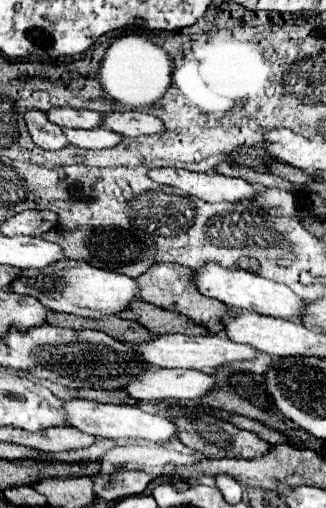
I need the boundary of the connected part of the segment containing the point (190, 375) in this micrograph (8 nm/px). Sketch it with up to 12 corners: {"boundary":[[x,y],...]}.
{"boundary":[[146,369],[124,391],[138,401],[200,399],[216,387],[194,369]]}

